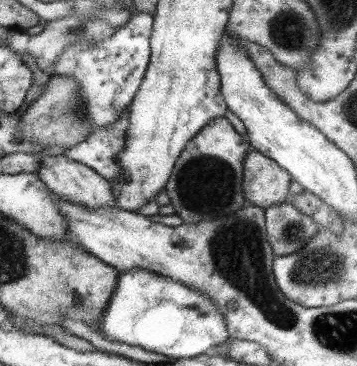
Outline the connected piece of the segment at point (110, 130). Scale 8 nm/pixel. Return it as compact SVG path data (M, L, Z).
M128 108L115 124L99 128L80 144L65 150L61 155L95 169L110 182L119 179L119 151L125 147L127 126L129 126Z

